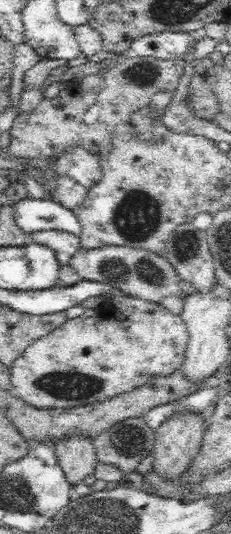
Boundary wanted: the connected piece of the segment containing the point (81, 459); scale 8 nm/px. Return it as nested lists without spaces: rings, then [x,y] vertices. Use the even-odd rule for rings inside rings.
[[[72,433],[52,438],[59,465],[74,485],[92,474],[97,460],[94,436]]]

